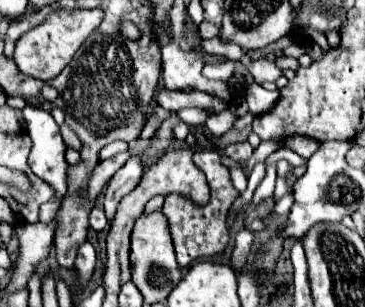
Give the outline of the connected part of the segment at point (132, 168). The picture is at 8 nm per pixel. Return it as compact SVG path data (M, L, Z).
M132 156L114 176L112 180L108 182L106 186L106 194L104 194L104 212L106 212L106 218L112 220L114 214L116 214L116 208L118 208L118 202L122 200L122 196L126 196L142 178L142 172L144 172L144 166L140 162L140 158Z

